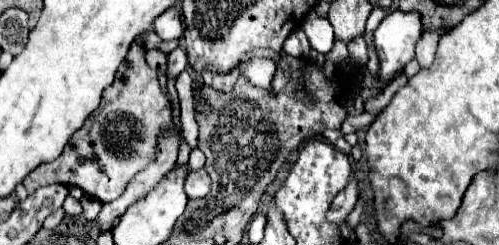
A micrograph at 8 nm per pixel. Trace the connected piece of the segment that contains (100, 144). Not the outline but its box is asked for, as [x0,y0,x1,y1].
[22,38,172,204]

